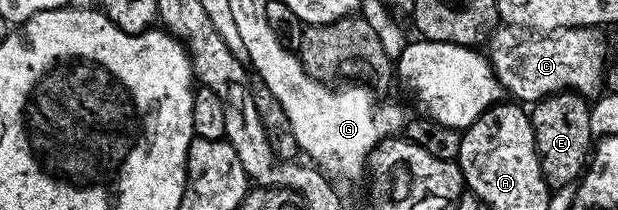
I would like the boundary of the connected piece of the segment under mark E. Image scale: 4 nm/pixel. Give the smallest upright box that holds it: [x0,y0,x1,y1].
[530,92,594,189]

